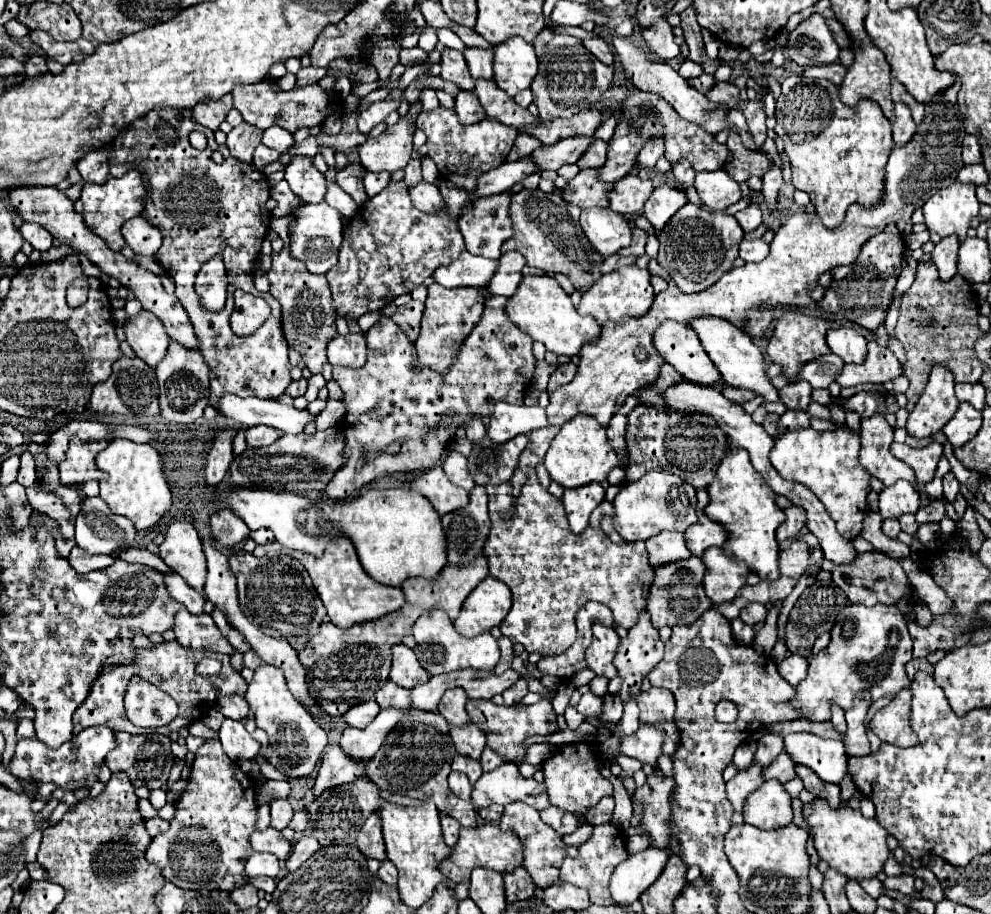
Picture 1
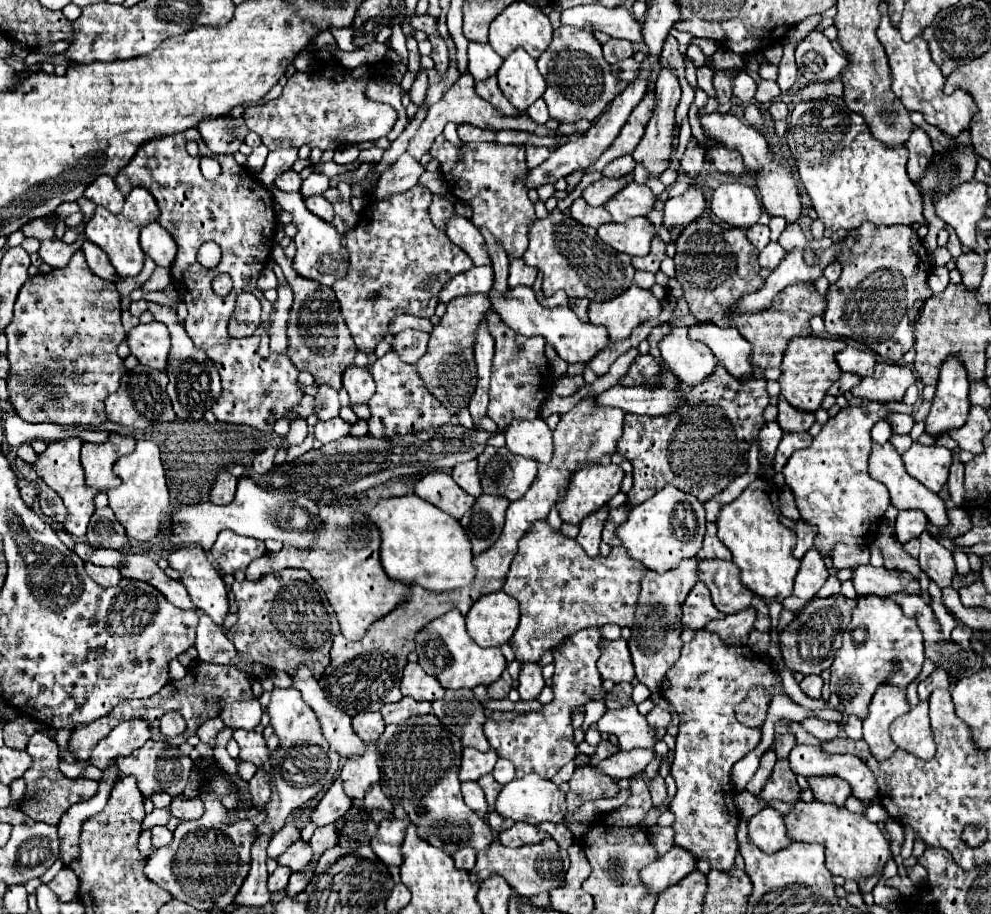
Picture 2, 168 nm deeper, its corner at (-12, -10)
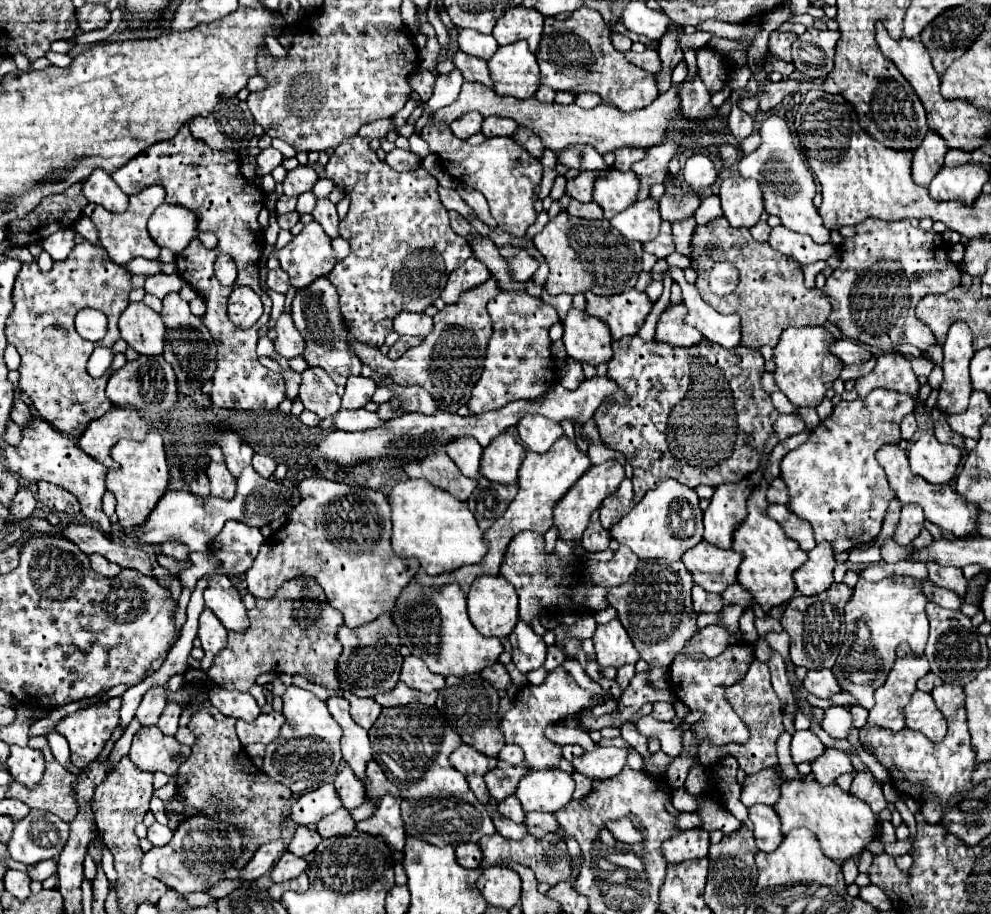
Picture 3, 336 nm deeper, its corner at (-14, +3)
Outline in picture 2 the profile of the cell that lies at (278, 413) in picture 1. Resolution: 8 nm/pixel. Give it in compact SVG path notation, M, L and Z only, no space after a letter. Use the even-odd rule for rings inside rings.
M333 417L329 421L319 421L315 425L315 439L321 443L331 443L331 441L339 441L351 431L351 425L347 421L343 421L341 417Z

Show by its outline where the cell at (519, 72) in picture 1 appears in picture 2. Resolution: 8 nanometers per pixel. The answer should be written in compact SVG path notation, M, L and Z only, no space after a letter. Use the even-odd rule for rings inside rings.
M513 51L497 71L497 85L517 111L527 111L545 91L535 59L527 51Z

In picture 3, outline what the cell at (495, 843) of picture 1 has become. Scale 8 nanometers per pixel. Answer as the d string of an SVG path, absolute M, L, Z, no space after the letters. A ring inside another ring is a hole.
M493 834L493 836L481 838L479 846L483 852L483 862L481 862L483 868L505 864L505 862L517 862L531 868L535 872L537 882L547 882L549 886L555 886L557 882L567 880L571 876L571 856L567 852L565 840L559 838L557 834L549 834L545 838L535 838L527 834L523 840L507 840L501 834Z

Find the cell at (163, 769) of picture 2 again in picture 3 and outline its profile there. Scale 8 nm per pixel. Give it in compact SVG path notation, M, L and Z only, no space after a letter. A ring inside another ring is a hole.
M157 726L141 728L131 744L129 758L147 772L165 772L169 778L177 776L183 760L187 760L191 748L179 744L173 736L165 736Z

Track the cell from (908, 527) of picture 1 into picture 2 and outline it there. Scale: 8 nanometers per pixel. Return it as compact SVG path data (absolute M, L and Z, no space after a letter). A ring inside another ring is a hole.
M927 531L919 537L919 541L921 541L921 555L919 555L921 569L941 589L949 587L953 577L955 577L953 553L947 551L943 545L939 545Z

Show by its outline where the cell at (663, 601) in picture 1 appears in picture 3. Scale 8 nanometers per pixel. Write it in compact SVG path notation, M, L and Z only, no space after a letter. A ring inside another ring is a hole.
M693 586L693 610L699 612L719 612L723 608L723 598L719 594L709 594L701 586Z

